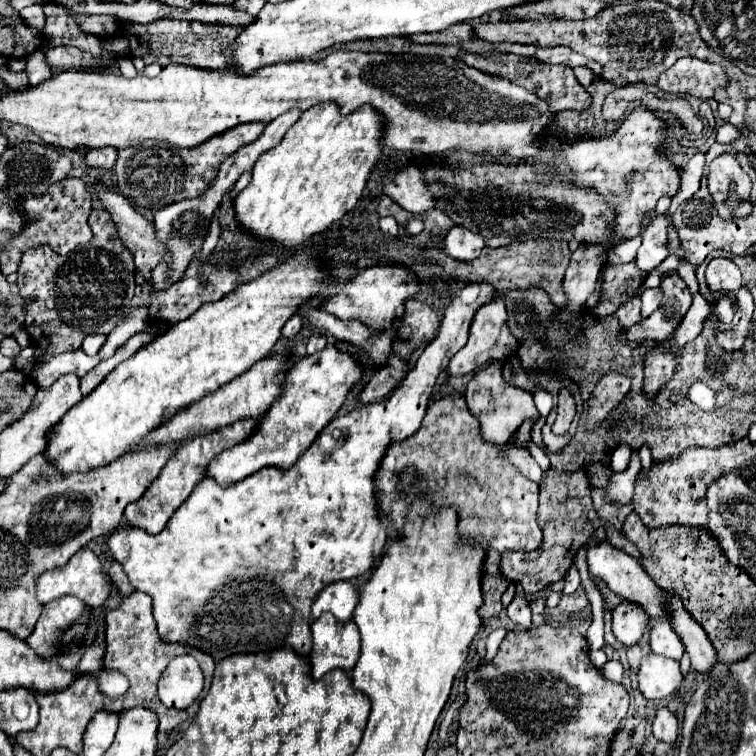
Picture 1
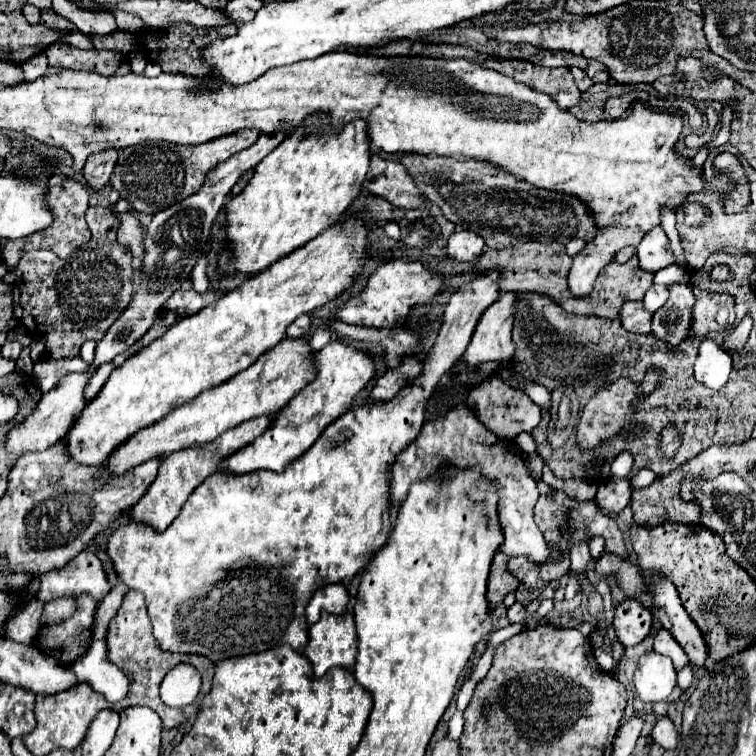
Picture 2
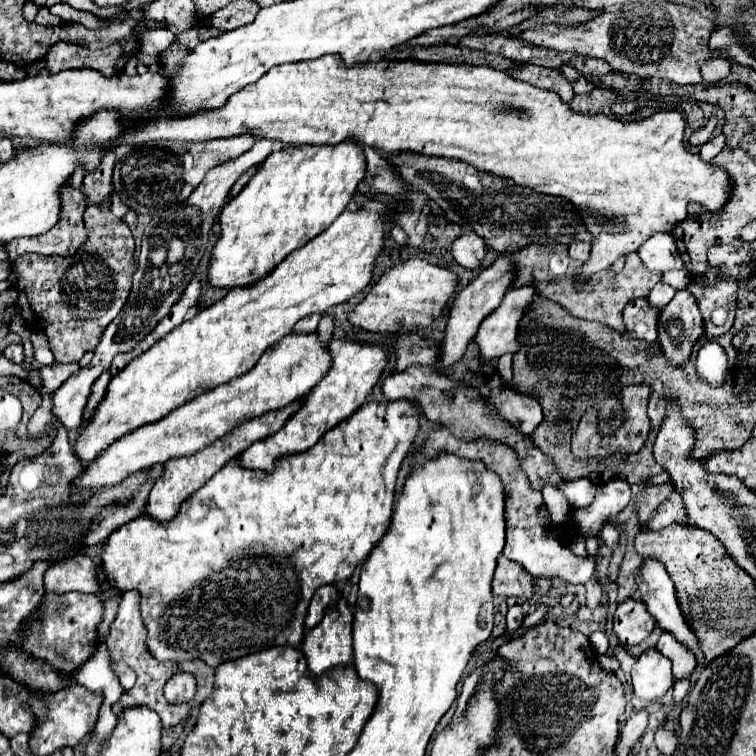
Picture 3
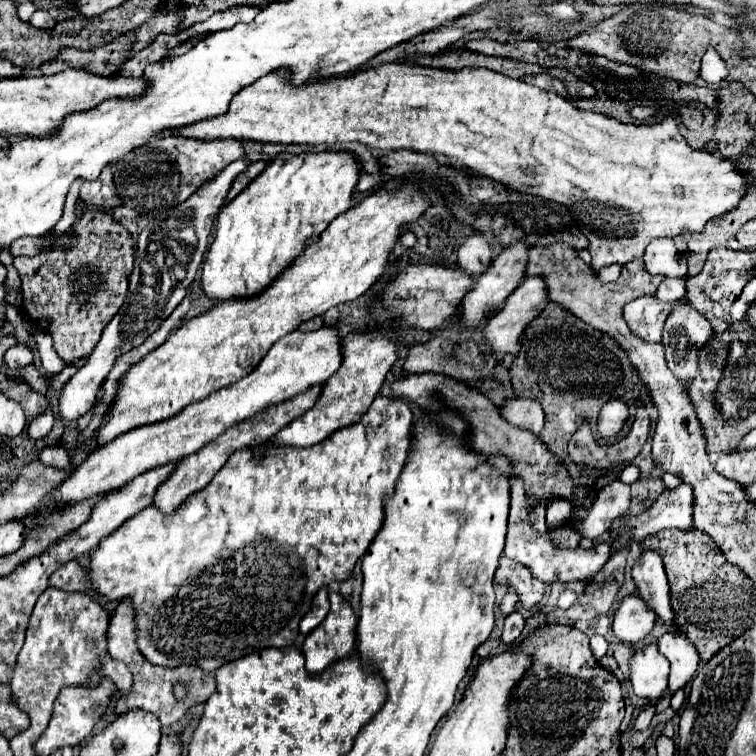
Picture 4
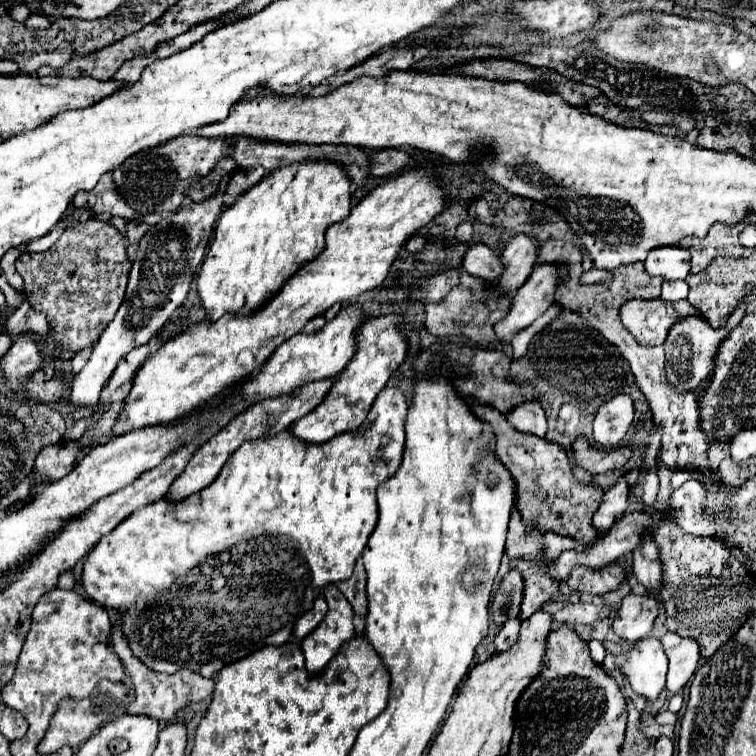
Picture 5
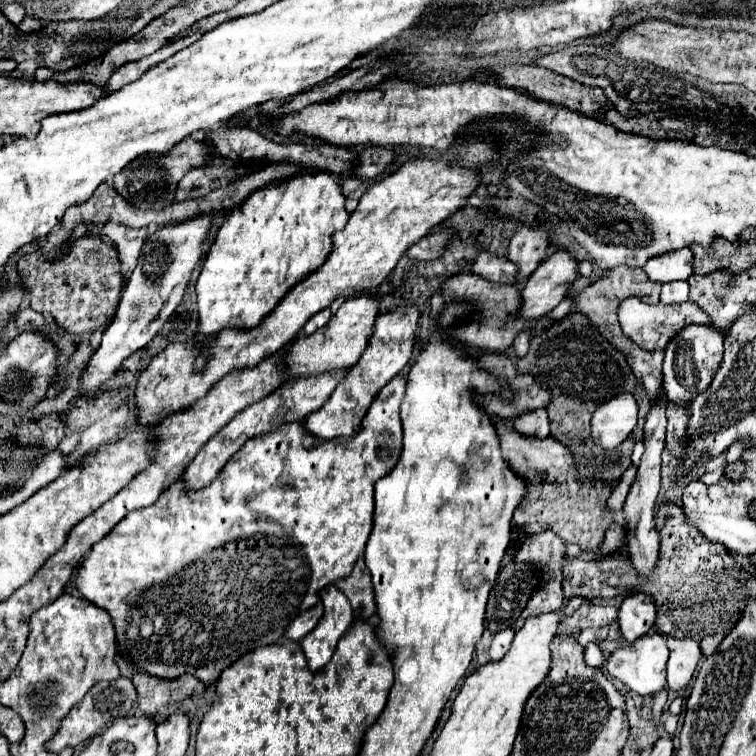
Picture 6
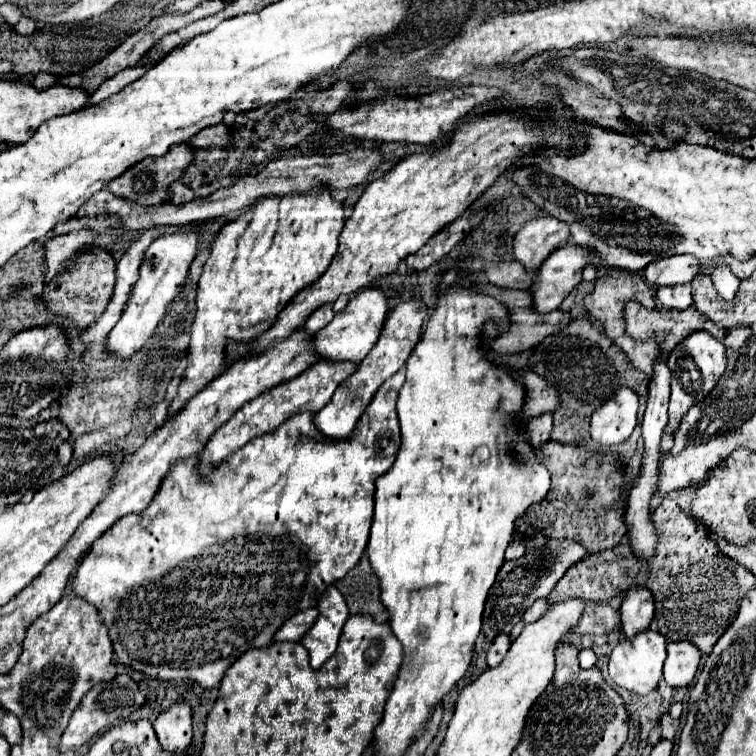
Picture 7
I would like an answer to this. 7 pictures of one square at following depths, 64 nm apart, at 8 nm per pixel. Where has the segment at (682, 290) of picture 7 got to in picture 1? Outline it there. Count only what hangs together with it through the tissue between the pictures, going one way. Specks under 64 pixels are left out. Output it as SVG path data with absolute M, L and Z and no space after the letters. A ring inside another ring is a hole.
M650 288L650 290L644 290L640 298L642 298L642 316L648 318L660 306L662 292L660 292L660 288Z

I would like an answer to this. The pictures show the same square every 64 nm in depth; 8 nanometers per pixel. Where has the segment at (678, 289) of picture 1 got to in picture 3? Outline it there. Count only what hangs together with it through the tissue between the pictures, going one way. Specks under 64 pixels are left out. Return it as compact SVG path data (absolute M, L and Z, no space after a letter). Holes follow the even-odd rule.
M688 290L676 292L670 304L660 312L660 346L670 366L684 366L690 360L692 346L704 336L704 320L696 300Z

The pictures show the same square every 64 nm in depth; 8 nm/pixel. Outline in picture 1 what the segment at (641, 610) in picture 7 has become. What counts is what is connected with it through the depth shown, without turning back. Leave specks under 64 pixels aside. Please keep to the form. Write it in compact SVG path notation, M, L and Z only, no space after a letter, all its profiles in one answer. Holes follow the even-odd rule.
M624 600L612 610L612 630L624 646L634 646L642 638L646 626L648 614L640 608L640 604Z

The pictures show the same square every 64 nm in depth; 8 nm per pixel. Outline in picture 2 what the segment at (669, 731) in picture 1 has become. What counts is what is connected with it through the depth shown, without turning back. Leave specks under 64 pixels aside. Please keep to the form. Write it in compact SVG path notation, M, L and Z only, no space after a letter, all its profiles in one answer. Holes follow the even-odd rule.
M664 716L652 730L652 740L656 744L660 744L662 748L666 750L674 750L676 744L678 744L678 734L676 734L676 728L674 724Z

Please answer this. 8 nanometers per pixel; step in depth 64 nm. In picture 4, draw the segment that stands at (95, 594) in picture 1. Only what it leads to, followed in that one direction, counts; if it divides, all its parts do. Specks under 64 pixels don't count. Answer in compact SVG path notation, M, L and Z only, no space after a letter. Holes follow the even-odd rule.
M74 560L64 564L62 568L58 568L52 578L50 578L50 586L60 588L60 590L78 590L84 592L88 586L88 576L86 570Z

